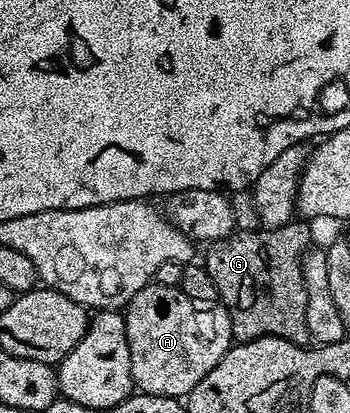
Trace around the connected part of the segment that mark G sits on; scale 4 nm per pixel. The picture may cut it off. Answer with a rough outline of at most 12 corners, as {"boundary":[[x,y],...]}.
{"boundary":[[292,222],[236,230],[205,267],[236,341],[312,343]]}

